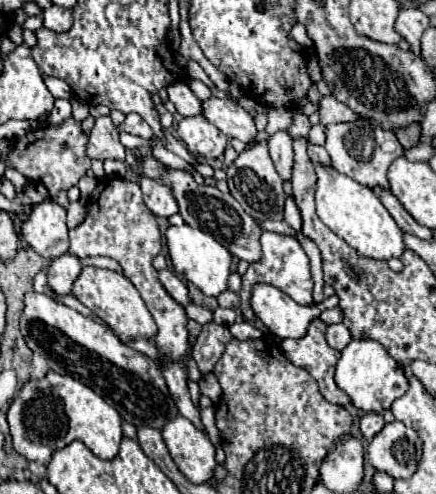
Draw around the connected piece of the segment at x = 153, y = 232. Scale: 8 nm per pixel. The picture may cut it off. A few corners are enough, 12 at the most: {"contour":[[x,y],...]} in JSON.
{"contour":[[110,178],[70,230],[68,252],[122,264],[158,324],[176,408],[204,432],[182,364],[188,316],[162,290],[162,248],[140,186]]}

